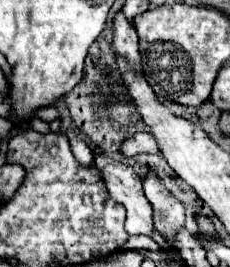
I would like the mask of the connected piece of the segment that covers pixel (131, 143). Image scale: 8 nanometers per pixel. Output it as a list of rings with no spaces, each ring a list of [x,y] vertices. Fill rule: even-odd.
[[[142,131],[142,133],[134,133],[132,137],[128,137],[124,143],[122,143],[122,155],[124,157],[134,157],[138,153],[152,153],[152,155],[160,155],[160,149],[158,149],[158,143],[154,139],[152,133],[148,131]]]

